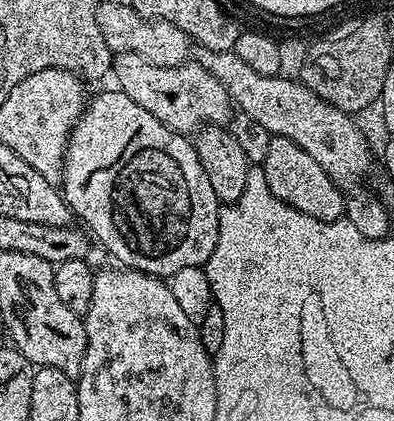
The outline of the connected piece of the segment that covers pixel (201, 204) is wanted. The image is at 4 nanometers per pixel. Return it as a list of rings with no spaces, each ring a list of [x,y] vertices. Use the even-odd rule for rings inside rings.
[[[113,91],[102,92],[95,100],[93,97],[87,103],[82,117],[75,122],[74,128],[70,132],[70,140],[66,144],[66,158],[62,161],[60,177],[60,191],[66,200],[66,205],[70,207],[71,213],[77,219],[79,216],[83,220],[81,223],[88,229],[89,235],[97,243],[99,240],[118,259],[115,261],[119,265],[147,272],[150,276],[163,278],[176,274],[176,270],[184,270],[184,266],[196,266],[197,268],[205,266],[212,250],[216,250],[220,202],[216,198],[216,190],[212,190],[212,182],[208,182],[208,174],[204,174],[204,166],[200,166],[200,158],[196,154],[193,143],[183,133],[173,132],[164,126],[164,122],[152,118],[152,114],[148,114],[148,110],[144,110],[144,106],[136,106],[136,102],[132,102],[132,98],[125,96],[122,91]]]

